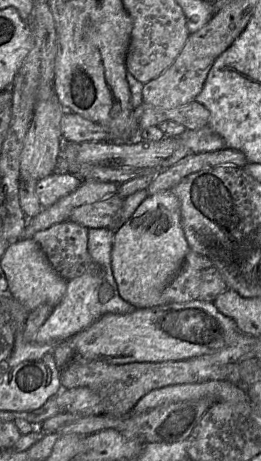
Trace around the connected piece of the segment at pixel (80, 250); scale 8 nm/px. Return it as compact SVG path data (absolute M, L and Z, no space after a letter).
M68 220L35 233L31 239L39 244L51 266L66 281L85 273L98 276L102 267L93 261L88 251L88 229Z

